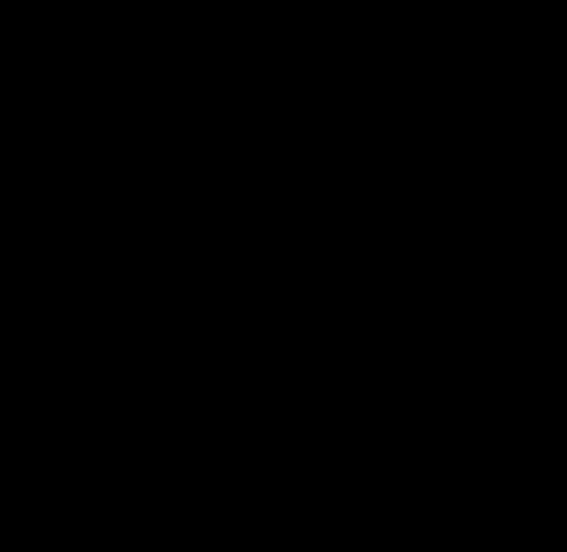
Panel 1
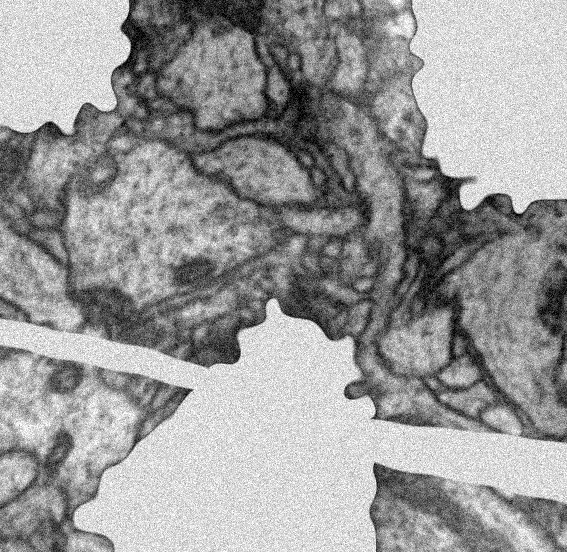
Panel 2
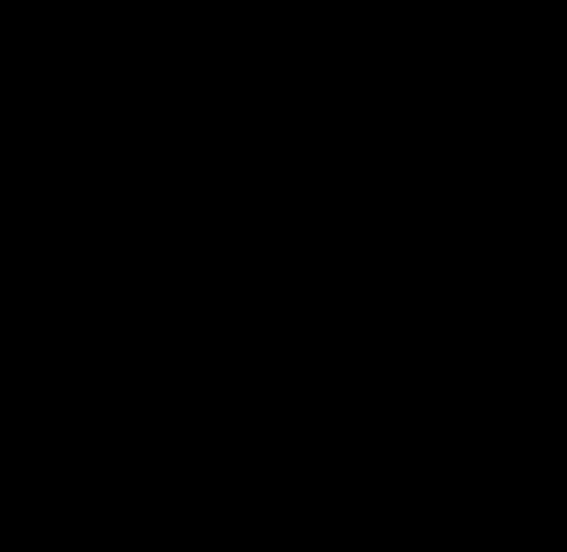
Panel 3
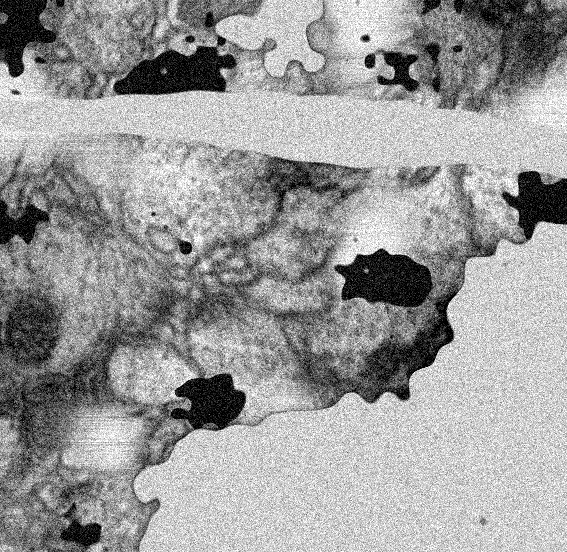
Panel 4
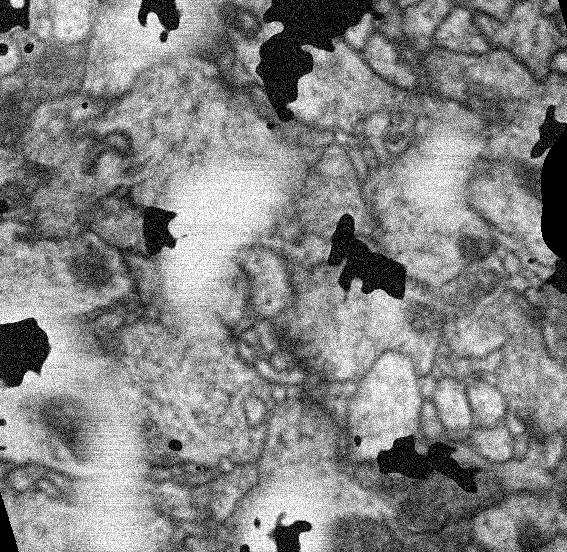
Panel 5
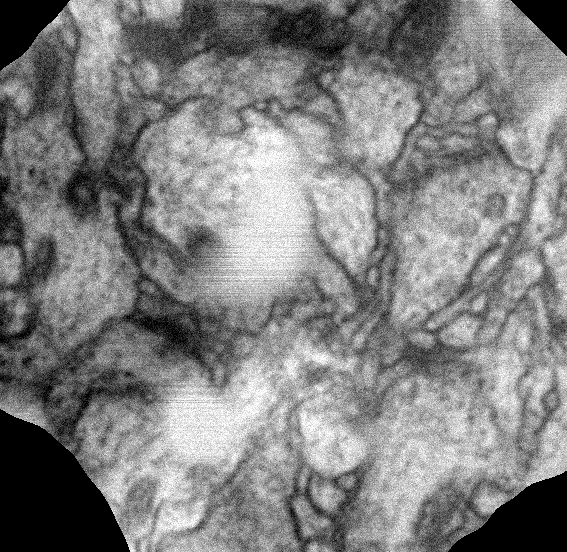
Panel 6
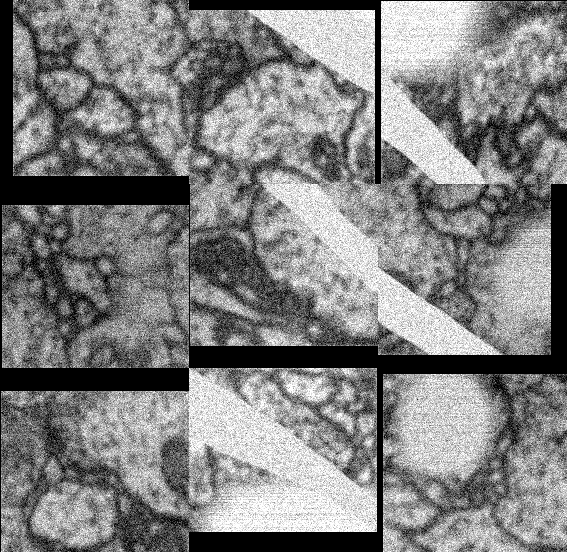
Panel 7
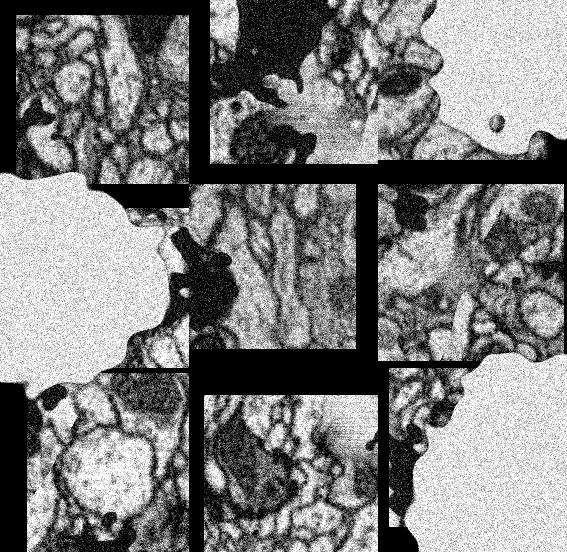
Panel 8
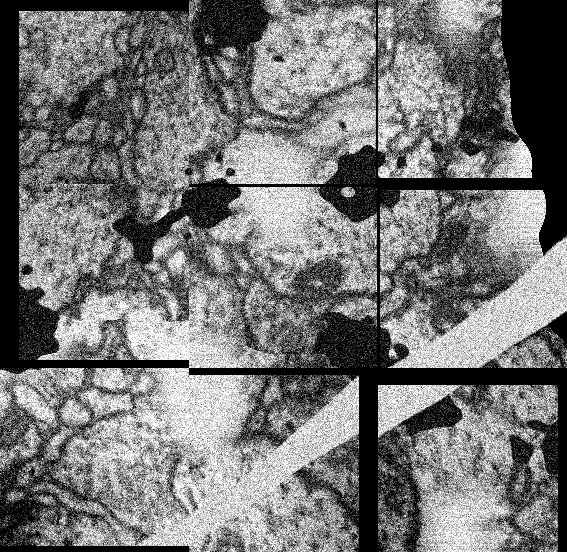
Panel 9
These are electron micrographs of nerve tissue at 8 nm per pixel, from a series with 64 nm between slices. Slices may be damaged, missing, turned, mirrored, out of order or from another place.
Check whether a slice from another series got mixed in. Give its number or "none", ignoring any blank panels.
8

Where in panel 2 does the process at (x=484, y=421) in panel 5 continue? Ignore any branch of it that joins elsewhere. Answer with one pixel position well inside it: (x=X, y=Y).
(x=469, y=403)

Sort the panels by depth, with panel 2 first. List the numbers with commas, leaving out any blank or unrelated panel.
2, 6, 9, 7, 4, 5

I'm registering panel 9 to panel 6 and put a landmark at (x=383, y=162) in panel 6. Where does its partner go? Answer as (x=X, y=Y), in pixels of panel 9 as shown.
(x=251, y=103)

